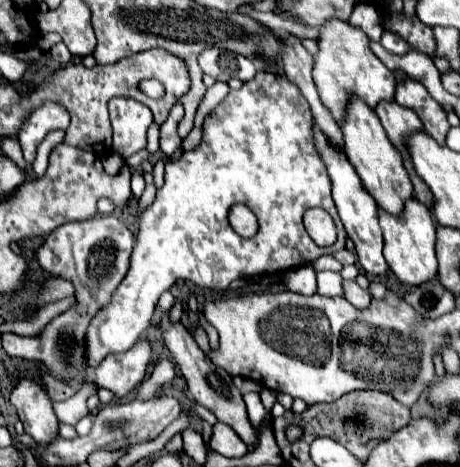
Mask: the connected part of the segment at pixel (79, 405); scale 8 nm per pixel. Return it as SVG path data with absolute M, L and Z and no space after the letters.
M83 388L85 392L77 392L71 400L65 400L65 402L55 402L53 408L55 408L55 414L57 418L63 422L63 424L69 424L69 426L75 426L83 416L87 416L87 396L89 394L95 394L91 388Z

